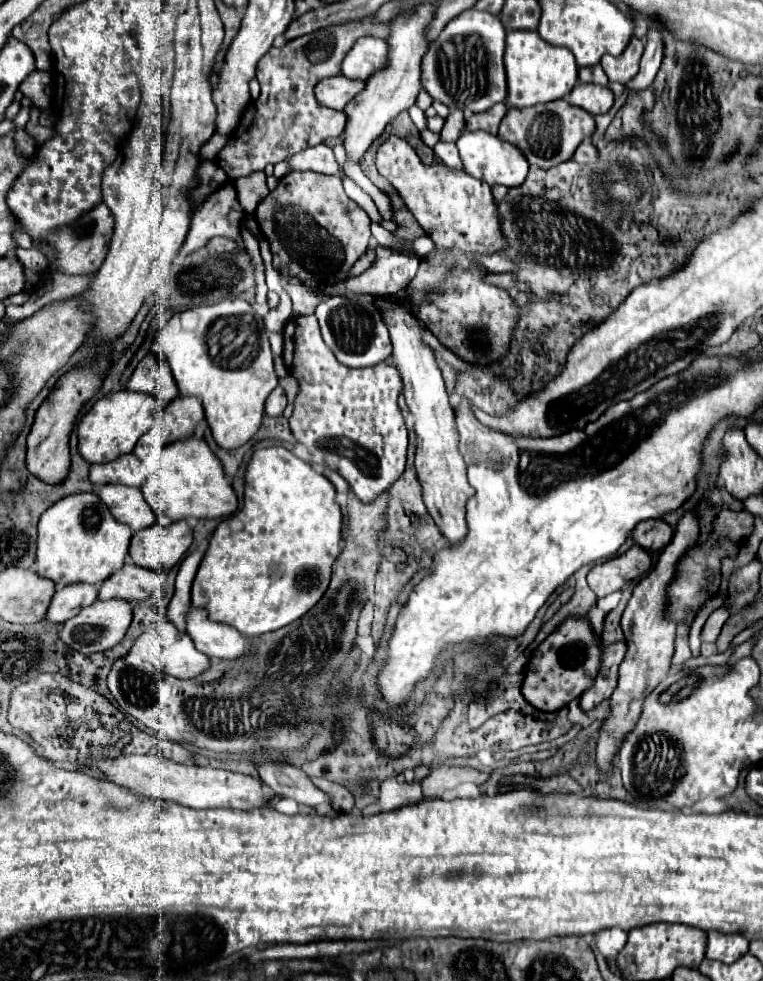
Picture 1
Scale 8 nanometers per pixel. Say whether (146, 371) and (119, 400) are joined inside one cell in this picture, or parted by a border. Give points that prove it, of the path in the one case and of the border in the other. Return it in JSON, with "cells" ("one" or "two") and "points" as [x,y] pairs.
{"cells":"two","points":[[126,389],[152,395],[152,397],[161,401],[164,405]]}

